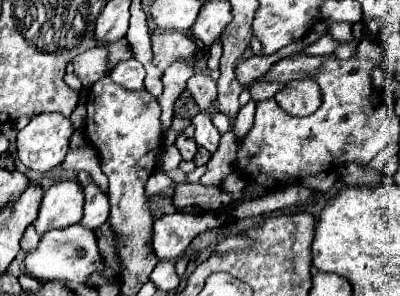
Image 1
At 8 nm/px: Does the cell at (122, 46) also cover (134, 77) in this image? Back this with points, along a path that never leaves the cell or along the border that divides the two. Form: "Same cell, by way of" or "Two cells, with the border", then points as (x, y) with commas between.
Two cells, with the border (109, 70), (112, 70), (114, 67), (116, 67), (118, 63), (133, 58)

